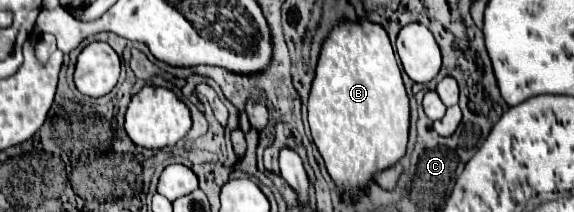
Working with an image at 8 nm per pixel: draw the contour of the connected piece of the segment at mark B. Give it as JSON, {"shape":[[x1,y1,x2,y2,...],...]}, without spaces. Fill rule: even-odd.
{"shape":[[360,18,356,22,340,20,338,24,334,24,320,48,316,76,308,98,308,124,312,130,312,140,322,154,326,170,336,186,342,192,350,192,352,196,356,196,378,170,396,164,406,152,408,120,410,102,386,30,380,24,370,22,368,18]]}

